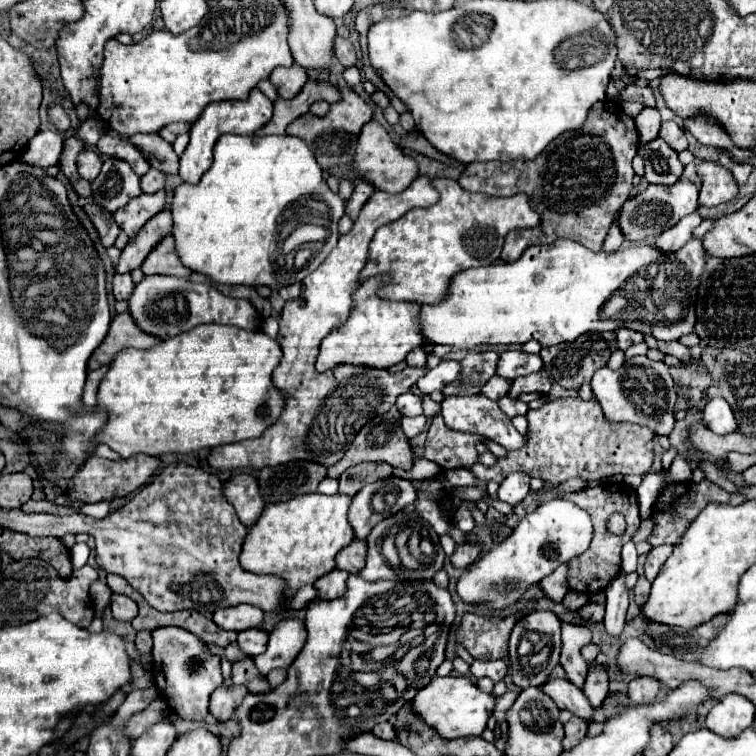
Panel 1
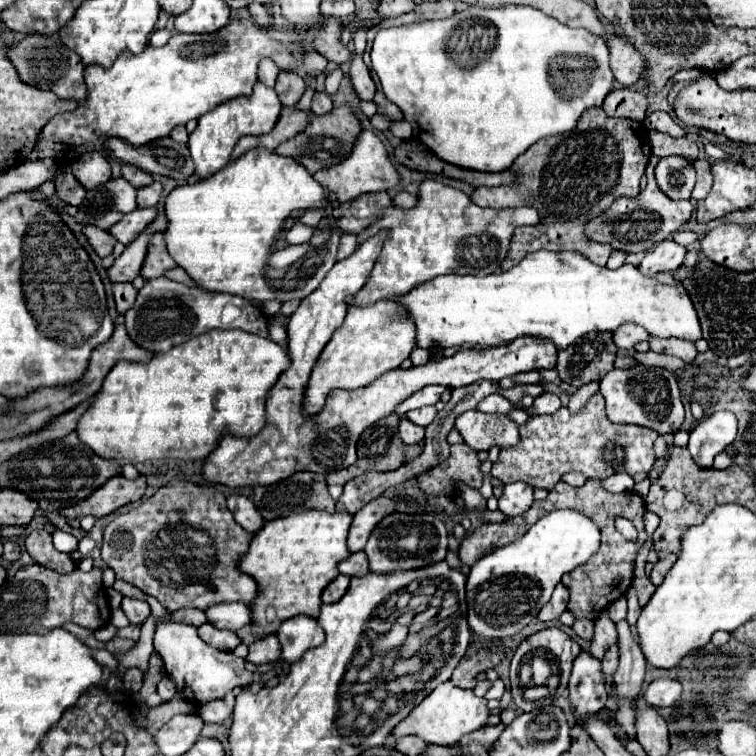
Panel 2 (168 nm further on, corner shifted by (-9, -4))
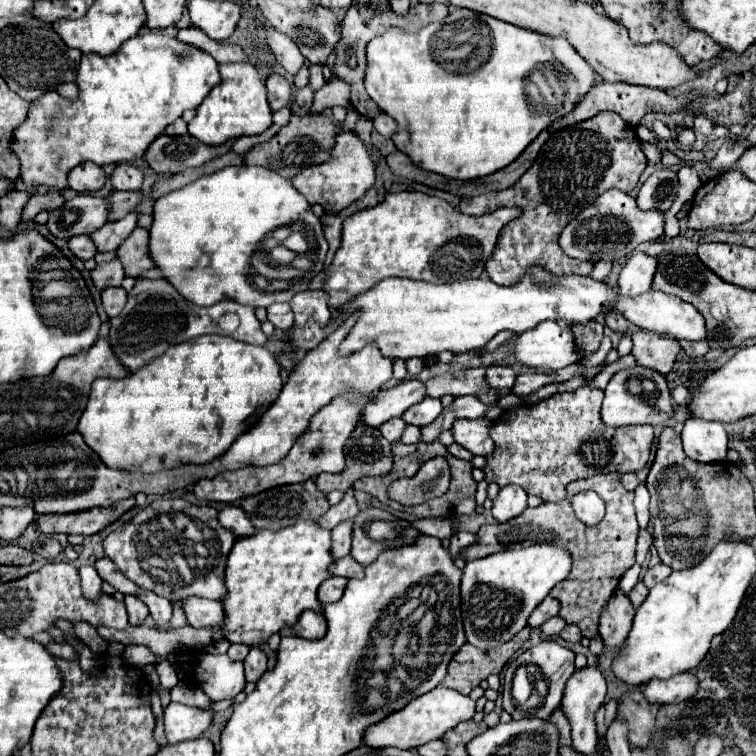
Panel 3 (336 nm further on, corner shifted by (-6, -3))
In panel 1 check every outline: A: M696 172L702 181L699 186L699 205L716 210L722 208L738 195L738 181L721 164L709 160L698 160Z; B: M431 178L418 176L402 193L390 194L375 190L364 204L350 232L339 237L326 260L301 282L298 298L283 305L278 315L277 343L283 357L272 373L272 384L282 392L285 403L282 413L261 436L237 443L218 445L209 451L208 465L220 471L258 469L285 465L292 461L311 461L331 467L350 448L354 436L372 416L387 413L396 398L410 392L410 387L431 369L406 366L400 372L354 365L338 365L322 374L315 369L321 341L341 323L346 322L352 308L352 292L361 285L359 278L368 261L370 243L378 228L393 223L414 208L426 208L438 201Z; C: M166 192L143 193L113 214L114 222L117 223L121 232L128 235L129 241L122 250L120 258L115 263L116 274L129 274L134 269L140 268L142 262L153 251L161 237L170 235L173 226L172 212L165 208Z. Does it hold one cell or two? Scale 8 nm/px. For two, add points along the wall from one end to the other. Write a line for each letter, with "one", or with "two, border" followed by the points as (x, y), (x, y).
A: one
B: one
C: two, border (163, 209), (156, 212), (129, 238)

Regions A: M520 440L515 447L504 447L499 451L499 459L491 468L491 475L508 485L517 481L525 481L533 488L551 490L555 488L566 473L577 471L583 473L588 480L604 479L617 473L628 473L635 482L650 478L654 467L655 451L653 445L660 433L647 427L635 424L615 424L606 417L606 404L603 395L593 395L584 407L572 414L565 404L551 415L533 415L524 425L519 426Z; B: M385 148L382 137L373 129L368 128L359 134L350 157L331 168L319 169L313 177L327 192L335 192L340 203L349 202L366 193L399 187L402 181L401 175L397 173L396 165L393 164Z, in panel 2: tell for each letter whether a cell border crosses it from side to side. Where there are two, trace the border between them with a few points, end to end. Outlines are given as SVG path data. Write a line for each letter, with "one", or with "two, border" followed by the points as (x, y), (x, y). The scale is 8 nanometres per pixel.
A: one
B: one

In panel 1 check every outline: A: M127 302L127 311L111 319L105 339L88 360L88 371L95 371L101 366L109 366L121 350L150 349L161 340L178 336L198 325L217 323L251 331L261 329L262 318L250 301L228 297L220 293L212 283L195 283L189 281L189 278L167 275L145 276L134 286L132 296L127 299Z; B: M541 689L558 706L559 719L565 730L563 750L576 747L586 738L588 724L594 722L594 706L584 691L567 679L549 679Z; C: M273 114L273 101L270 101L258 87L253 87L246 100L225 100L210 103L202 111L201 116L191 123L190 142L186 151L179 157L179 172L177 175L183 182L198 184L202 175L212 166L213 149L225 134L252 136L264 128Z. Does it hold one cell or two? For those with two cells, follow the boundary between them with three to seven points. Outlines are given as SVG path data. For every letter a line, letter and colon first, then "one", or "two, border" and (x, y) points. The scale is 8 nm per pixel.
A: two, border (127, 310), (130, 318), (143, 332), (161, 339)
B: two, border (559, 710), (569, 710), (575, 716), (584, 719), (588, 723)
C: one

